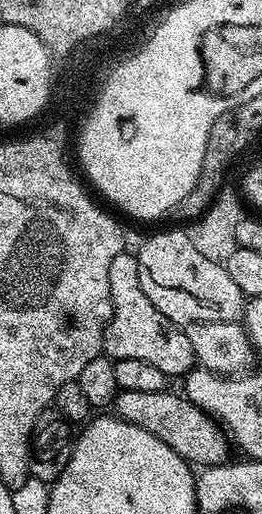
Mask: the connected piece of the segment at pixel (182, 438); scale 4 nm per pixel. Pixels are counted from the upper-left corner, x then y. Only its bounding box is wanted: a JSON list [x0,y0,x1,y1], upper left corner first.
[114,389,230,469]

